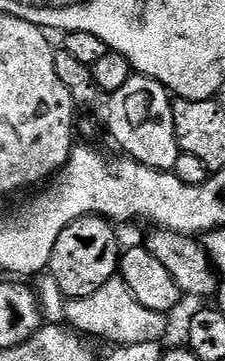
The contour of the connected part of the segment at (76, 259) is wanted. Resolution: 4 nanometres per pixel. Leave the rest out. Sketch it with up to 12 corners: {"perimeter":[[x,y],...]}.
{"perimeter":[[82,215],[57,237],[50,275],[67,299],[119,270],[116,224]]}

